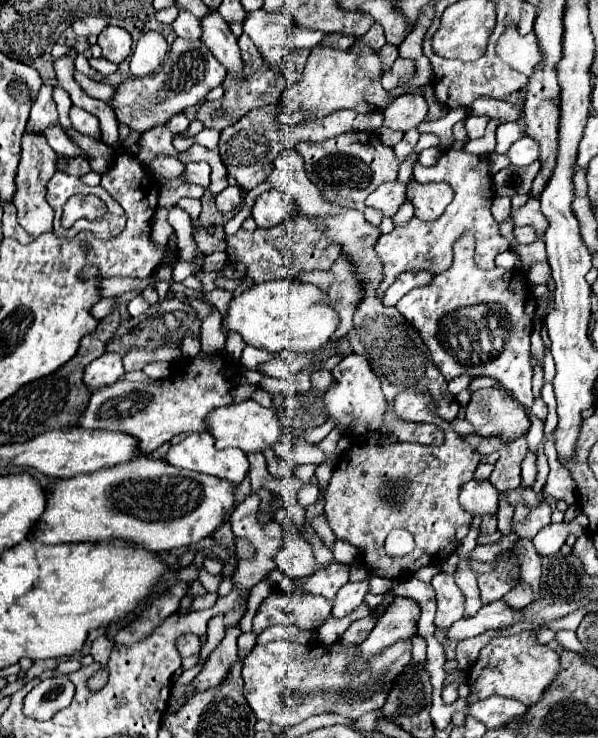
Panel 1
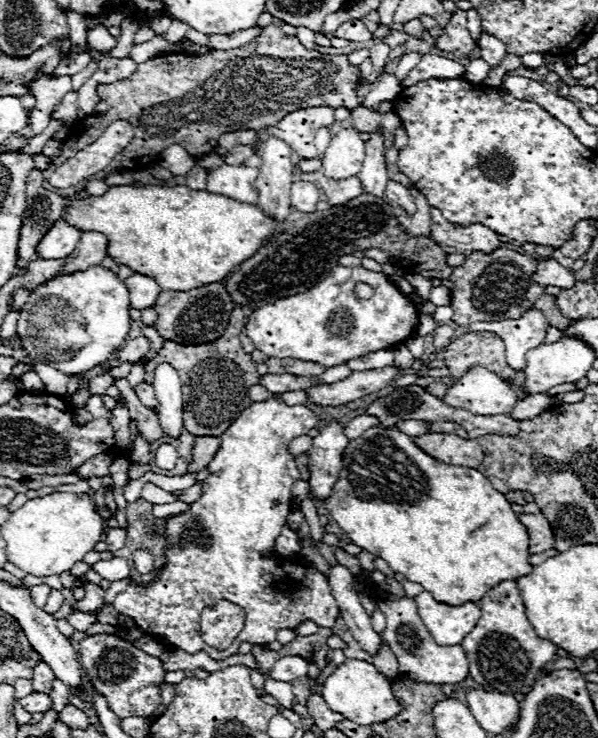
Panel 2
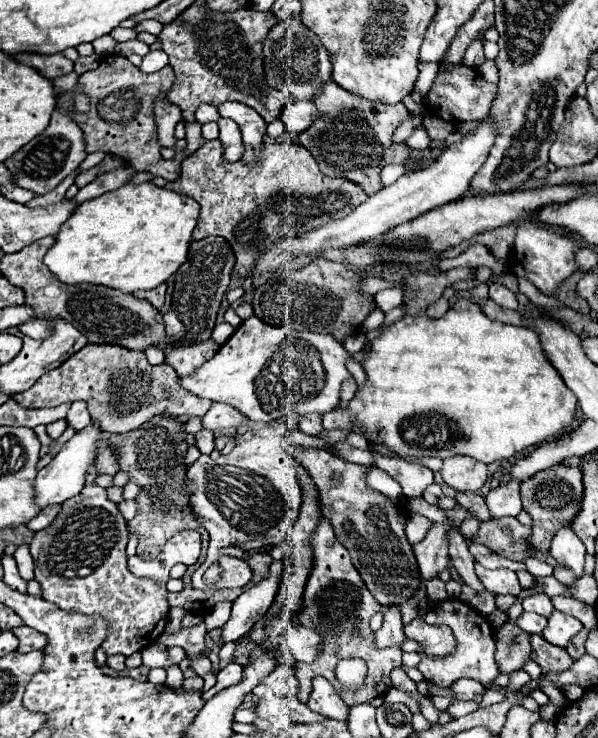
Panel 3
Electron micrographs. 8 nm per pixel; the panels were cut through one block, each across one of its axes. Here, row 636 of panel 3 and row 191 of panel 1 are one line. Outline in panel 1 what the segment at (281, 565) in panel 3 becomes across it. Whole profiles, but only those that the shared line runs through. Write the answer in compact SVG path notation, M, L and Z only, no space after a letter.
M228 186L216 196L216 208L218 212L230 212L242 202L242 190L238 186Z

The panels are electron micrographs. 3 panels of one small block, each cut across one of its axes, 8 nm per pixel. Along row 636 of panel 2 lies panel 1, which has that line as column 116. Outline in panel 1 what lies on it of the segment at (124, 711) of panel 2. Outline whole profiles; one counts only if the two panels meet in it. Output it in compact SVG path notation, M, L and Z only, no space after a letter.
M176 38L170 50L166 52L166 58L162 60L158 72L144 78L120 82L108 106L114 110L118 124L124 124L130 130L136 130L138 134L144 134L150 128L168 124L174 114L180 114L186 108L200 104L210 90L224 82L224 78L224 66L210 54L206 46L202 46L200 40Z

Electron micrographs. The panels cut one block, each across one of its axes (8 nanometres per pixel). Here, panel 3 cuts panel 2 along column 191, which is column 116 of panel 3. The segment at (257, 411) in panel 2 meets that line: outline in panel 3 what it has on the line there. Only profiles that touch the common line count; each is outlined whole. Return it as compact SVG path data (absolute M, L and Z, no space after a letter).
M92 466L86 476L86 488L80 492L80 496L66 500L56 520L48 528L36 532L34 542L30 544L30 552L36 564L34 578L42 584L44 600L56 604L60 610L80 612L80 614L100 614L108 622L108 636L102 644L108 656L112 654L130 656L146 646L152 646L156 638L162 634L164 620L170 610L168 600L166 600L168 592L166 592L166 586L158 586L154 580L148 580L148 578L138 578L128 570L126 566L126 542L128 542L126 520L118 512L116 504L108 500L106 490L94 484L96 476L98 472Z

